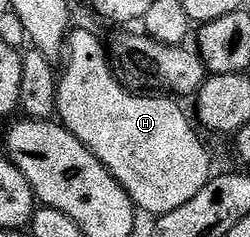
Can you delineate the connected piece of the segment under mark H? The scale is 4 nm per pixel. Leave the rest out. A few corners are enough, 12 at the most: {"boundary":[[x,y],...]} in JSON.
{"boundary":[[71,29],[57,117],[141,213],[176,212],[210,154],[166,98]]}

